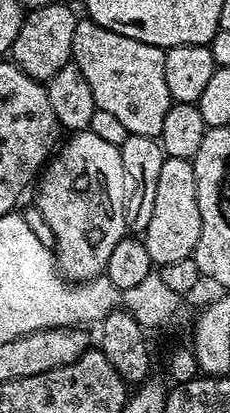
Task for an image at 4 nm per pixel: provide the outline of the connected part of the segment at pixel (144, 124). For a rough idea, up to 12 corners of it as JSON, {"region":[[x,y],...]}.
{"region":[[78,20],[72,64],[99,109],[160,138],[165,50]]}

